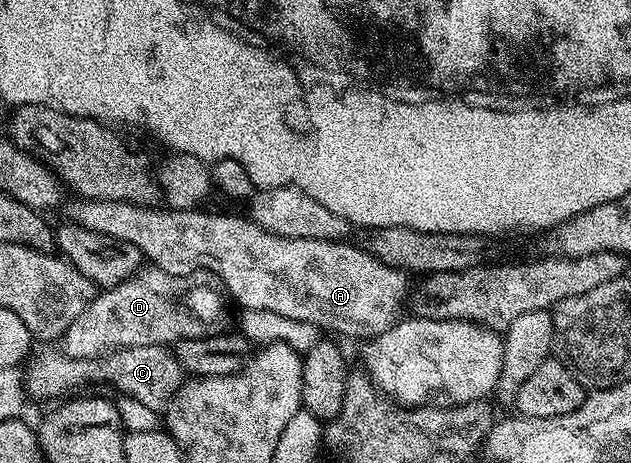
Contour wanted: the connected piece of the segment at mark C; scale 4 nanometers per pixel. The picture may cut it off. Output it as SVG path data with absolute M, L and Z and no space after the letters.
M164 345L127 347L91 359L75 359L64 352L41 354L35 358L28 363L29 371L26 369L23 374L25 393L30 399L60 399L65 396L60 394L77 390L88 382L106 382L114 386L117 394L131 396L139 400L139 404L147 404L147 408L161 412L169 405L170 398L177 393L183 381L183 371L177 362L176 353Z

